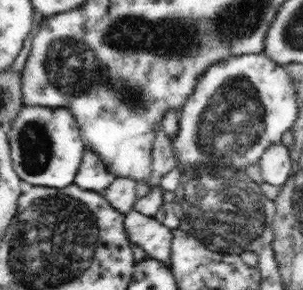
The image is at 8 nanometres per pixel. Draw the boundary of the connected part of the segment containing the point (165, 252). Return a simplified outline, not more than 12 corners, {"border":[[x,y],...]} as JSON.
{"border":[[135,209],[124,226],[131,243],[168,263],[172,229]]}

